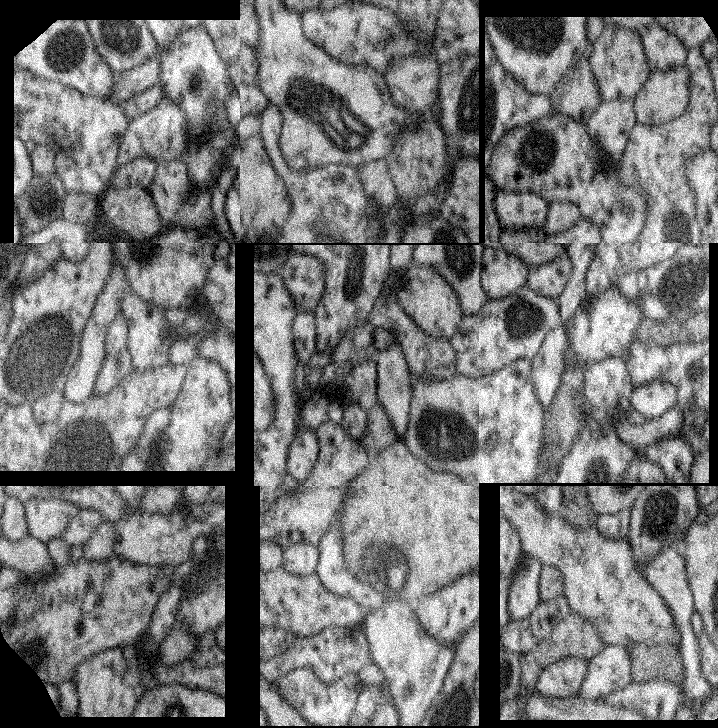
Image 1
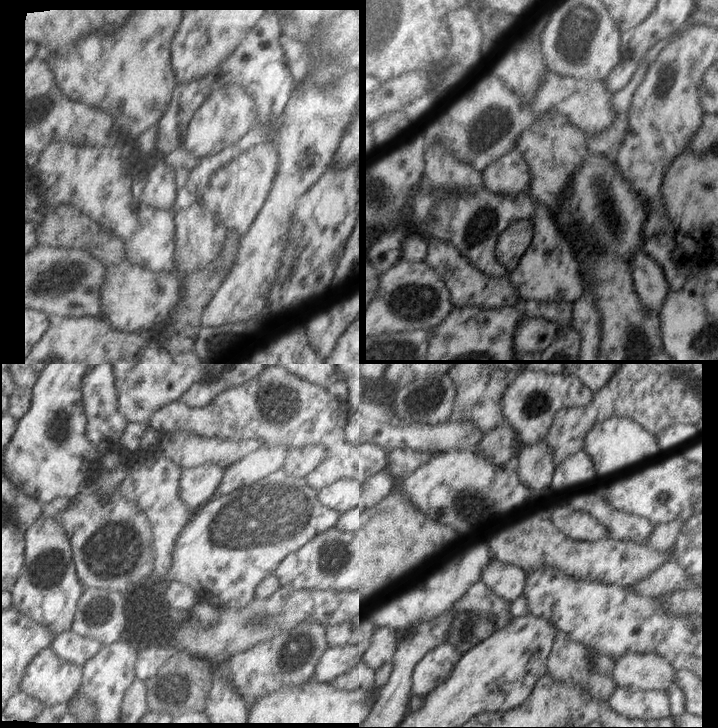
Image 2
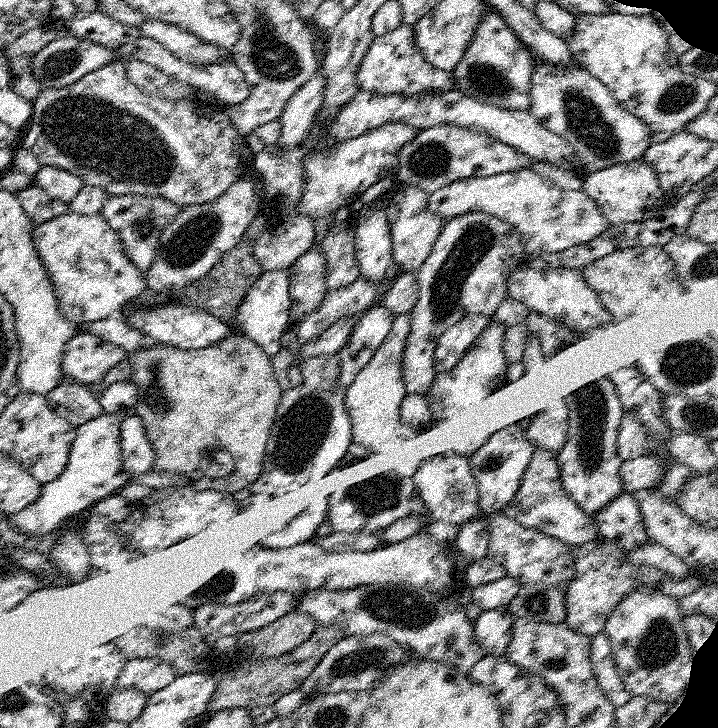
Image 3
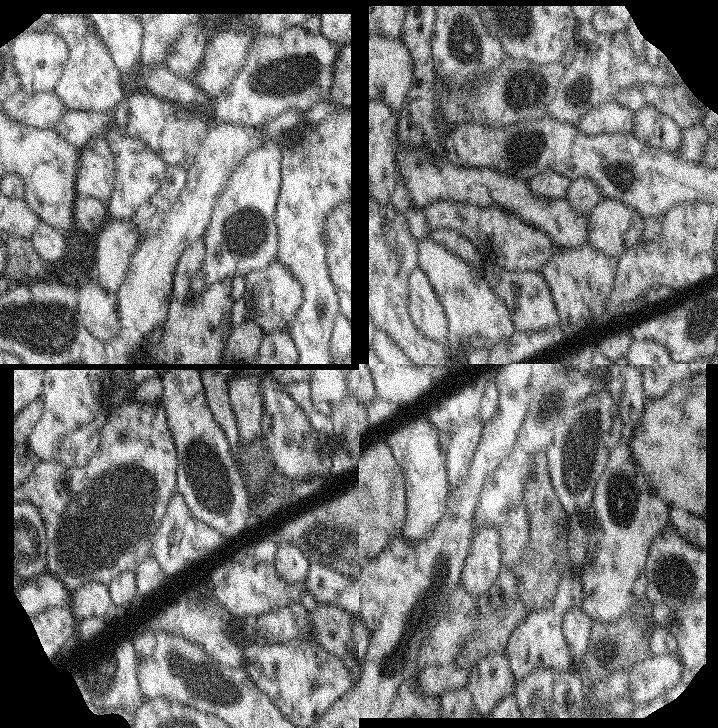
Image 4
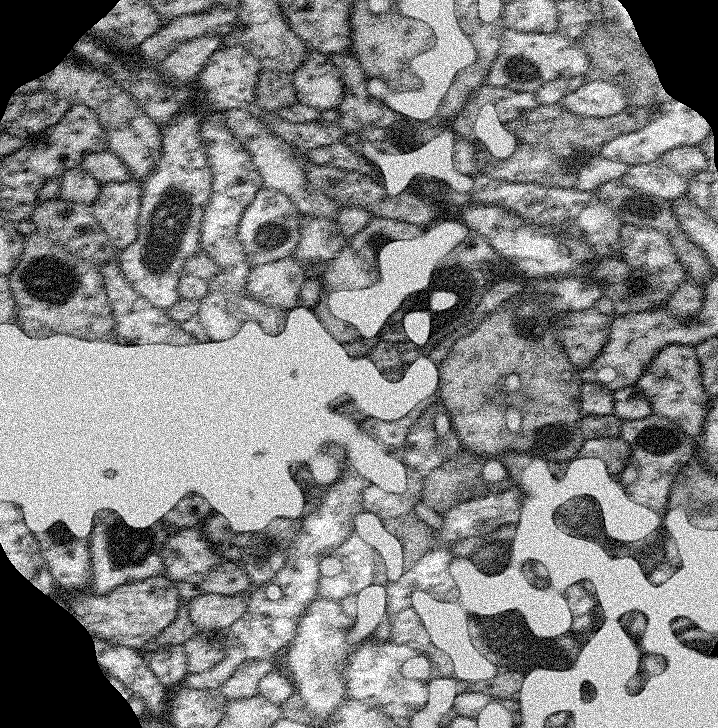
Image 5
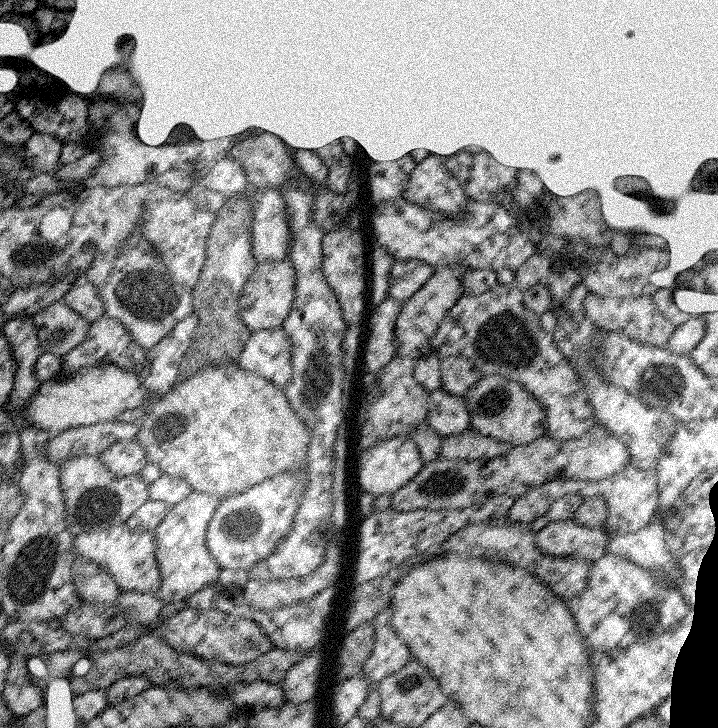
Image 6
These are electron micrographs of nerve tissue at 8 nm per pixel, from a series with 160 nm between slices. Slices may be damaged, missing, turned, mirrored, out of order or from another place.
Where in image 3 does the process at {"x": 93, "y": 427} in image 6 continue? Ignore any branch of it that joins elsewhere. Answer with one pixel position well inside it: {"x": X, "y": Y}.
{"x": 116, "y": 330}

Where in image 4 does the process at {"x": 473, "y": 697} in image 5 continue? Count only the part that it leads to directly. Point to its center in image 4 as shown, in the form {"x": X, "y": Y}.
{"x": 18, "y": 537}

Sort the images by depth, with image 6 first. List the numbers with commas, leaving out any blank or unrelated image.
6, 5, 3, 4, 1, 2

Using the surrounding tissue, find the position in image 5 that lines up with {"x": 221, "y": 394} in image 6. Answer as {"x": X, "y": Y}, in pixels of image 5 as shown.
{"x": 492, "y": 444}

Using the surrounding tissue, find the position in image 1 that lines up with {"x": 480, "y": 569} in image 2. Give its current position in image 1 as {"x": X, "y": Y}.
{"x": 322, "y": 556}

